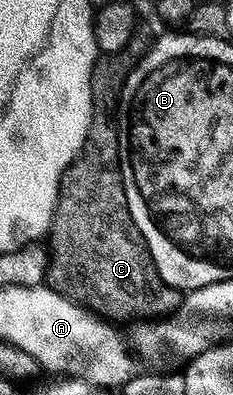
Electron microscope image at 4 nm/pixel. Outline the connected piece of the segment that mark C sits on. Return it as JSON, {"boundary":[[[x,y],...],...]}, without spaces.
{"boundary":[[[140,21],[129,44],[125,44],[121,52],[100,57],[96,61],[91,73],[91,127],[87,139],[83,141],[83,149],[63,171],[59,181],[59,198],[55,201],[55,213],[49,231],[51,246],[49,245],[47,278],[50,285],[60,294],[65,294],[80,304],[86,304],[94,313],[119,324],[128,320],[158,320],[170,316],[183,302],[183,294],[165,284],[165,280],[161,280],[157,264],[149,252],[149,244],[145,244],[145,236],[141,236],[141,228],[137,228],[129,212],[119,159],[119,97],[135,63],[146,54],[156,37],[157,30],[149,23]]]}

